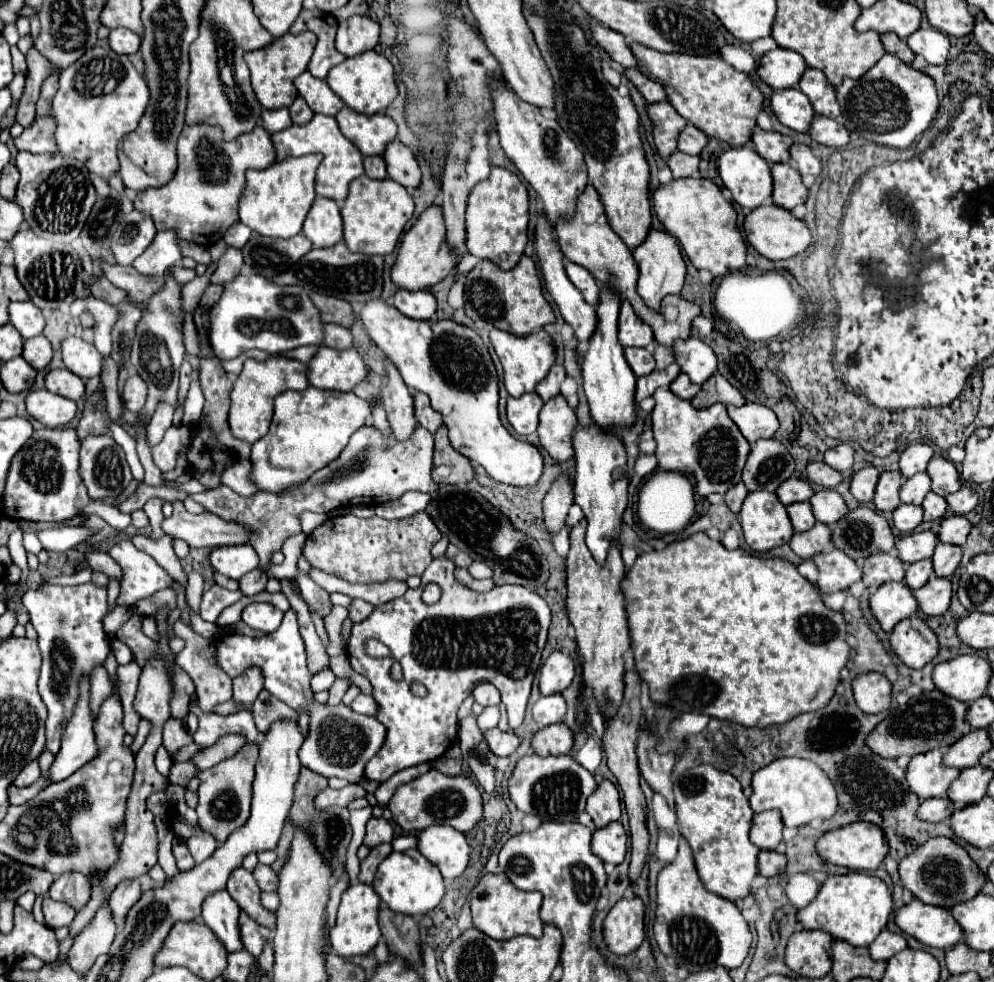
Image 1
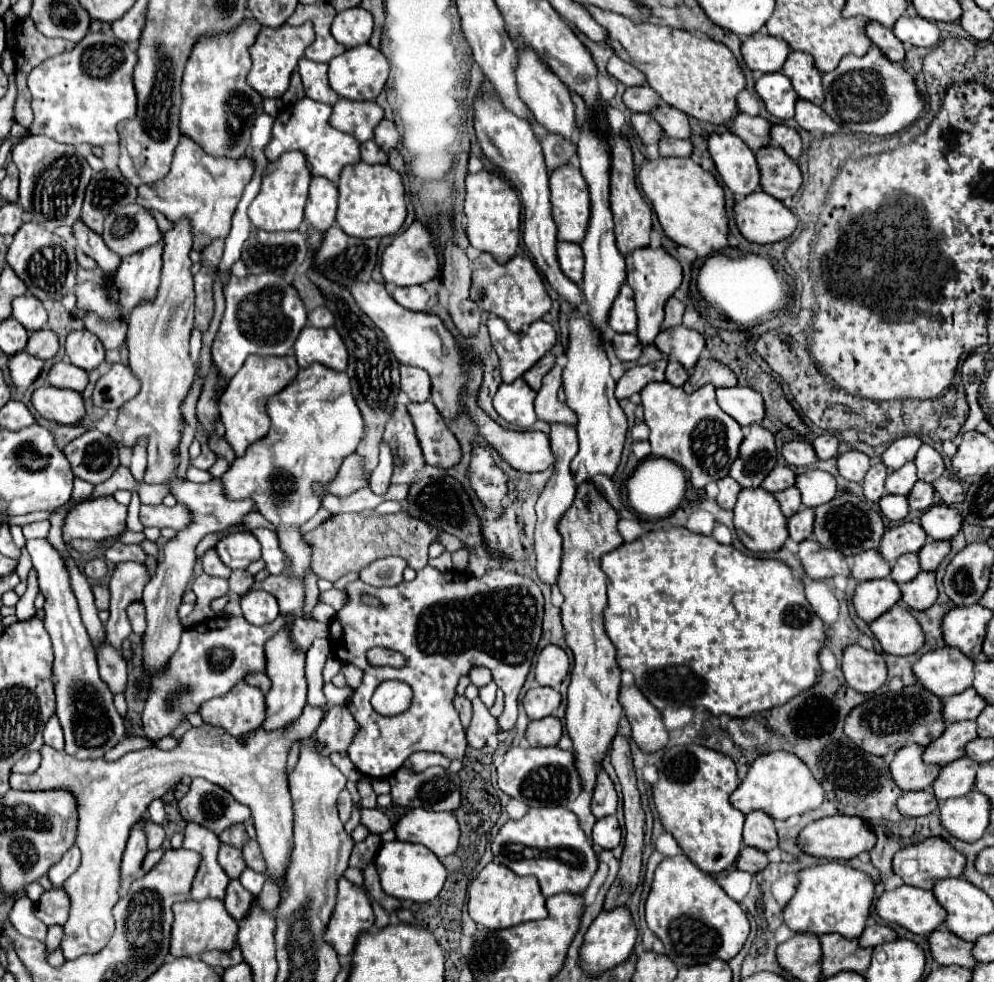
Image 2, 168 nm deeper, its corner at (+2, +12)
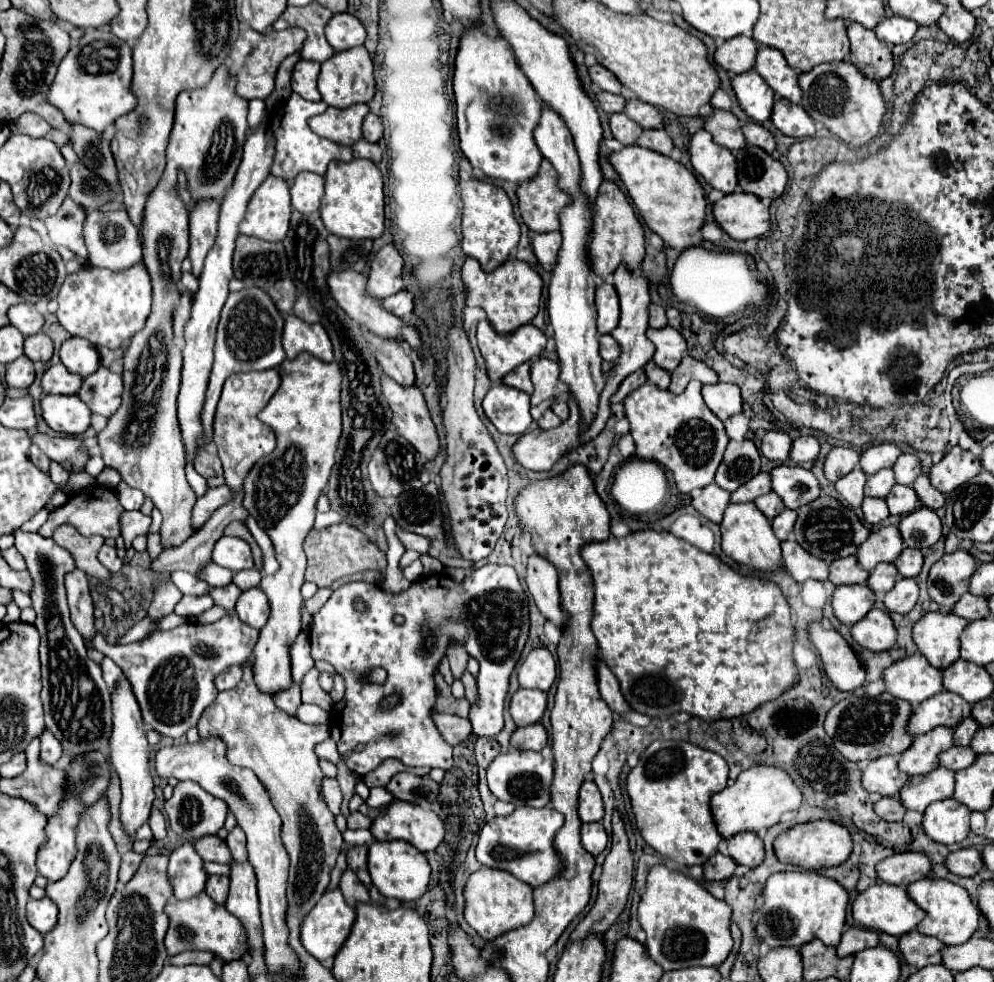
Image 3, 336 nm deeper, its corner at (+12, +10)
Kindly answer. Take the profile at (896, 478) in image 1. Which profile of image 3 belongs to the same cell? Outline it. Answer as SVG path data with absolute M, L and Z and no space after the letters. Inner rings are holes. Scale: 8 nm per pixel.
M857 466L847 476L837 480L835 488L843 496L843 500L853 508L853 506L861 506L861 502L865 498L865 492L863 492L865 490L865 482L867 482L867 474L861 472L861 468Z

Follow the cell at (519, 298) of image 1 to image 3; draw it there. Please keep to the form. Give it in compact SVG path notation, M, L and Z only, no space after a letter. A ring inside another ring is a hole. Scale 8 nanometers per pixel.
M467 258L461 268L461 274L463 274L463 284L465 284L467 304L483 308L489 322L499 334L509 334L535 318L539 310L539 302L541 302L543 282L537 270L531 268L527 262L511 258L499 268L495 268L493 272L485 272L475 258Z

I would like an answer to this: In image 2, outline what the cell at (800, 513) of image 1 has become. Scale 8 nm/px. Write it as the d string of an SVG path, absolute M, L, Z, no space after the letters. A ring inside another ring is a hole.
M791 486L791 488L783 490L783 492L777 492L775 498L777 498L777 502L779 502L785 518L793 516L795 512L799 512L799 510L803 508L803 504L801 504L801 494L799 494L799 490L797 490L795 486Z

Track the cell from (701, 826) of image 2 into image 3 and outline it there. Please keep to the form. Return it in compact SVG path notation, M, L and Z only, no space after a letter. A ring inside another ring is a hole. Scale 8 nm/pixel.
M657 740L639 758L639 764L627 776L635 824L643 840L663 858L685 866L703 866L719 850L723 840L711 814L709 800L727 786L727 762L709 750L689 742Z

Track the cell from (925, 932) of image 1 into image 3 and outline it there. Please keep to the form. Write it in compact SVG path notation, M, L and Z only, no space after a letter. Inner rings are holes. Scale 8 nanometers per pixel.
M875 884L861 892L853 902L853 918L863 924L865 928L891 934L895 938L901 938L903 934L915 930L915 926L925 918L925 912L913 904L913 900L907 896L907 892L893 884Z

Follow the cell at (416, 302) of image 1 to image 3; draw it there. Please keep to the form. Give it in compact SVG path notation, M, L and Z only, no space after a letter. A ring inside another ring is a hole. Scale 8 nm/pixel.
M401 290L401 292L393 294L393 296L387 296L387 298L383 300L383 306L385 306L385 310L389 310L391 314L403 318L403 316L407 316L407 314L413 312L413 298L415 298L415 296L413 296L409 290Z

